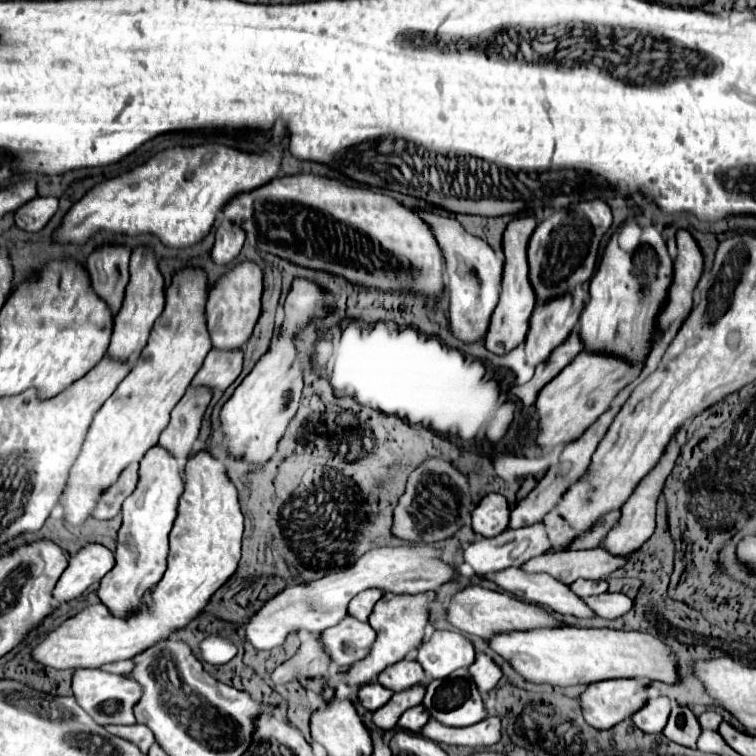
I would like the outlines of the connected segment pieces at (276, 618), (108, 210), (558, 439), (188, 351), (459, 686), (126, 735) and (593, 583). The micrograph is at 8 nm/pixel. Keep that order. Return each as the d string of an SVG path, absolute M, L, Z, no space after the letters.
M398 546L398 548L374 548L370 552L366 552L354 566L324 576L320 580L312 580L308 584L298 584L298 586L288 586L286 590L282 590L280 594L276 594L272 600L268 600L252 618L250 622L244 624L244 642L252 644L258 650L272 650L280 644L284 644L286 636L290 632L298 632L298 630L308 630L308 632L322 632L330 626L336 626L340 620L344 620L348 616L346 606L348 602L362 590L366 588L378 588L382 592L392 592L392 594L420 594L420 592L428 592L438 588L440 584L452 580L456 576L454 568L450 568L442 556L440 550L436 548L428 548L428 546Z
M208 144L198 148L174 148L162 154L156 154L144 166L134 168L122 176L106 180L94 186L82 200L78 200L68 214L64 216L60 228L54 232L54 244L86 244L92 236L106 232L106 234L122 234L122 236L140 236L150 234L158 236L158 240L168 248L190 248L202 242L216 220L216 216L224 210L224 206L234 200L238 194L252 192L278 176L280 170L280 152L268 154L242 154L232 148L224 148L220 144Z
M580 352L554 380L550 380L550 384L546 384L540 390L536 398L536 412L538 412L538 434L534 440L536 446L546 448L578 440L578 436L582 436L584 430L610 408L614 396L630 382L634 382L638 374L640 374L638 366L630 368L630 364L626 364L624 360Z
M194 268L176 272L172 286L166 290L166 306L154 322L150 340L142 350L140 360L96 412L82 450L68 472L66 488L60 498L60 506L64 506L62 520L66 526L76 528L92 518L102 492L116 484L128 464L140 462L146 452L158 444L158 436L166 428L172 408L180 402L210 352L204 304L206 274Z
M464 668L444 680L432 680L426 686L422 706L430 718L446 726L472 726L486 718L476 684Z
M134 724L134 726L106 726L106 730L118 738L130 740L132 744L136 744L142 752L148 752L148 748L154 744L154 734L148 726L142 724Z
M576 580L570 590L582 598L586 596L596 596L596 594L604 594L608 590L608 582L606 580Z

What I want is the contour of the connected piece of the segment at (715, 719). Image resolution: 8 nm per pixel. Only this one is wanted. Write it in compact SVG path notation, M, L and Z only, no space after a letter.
M704 712L704 714L700 714L698 716L698 722L700 722L700 726L702 728L708 728L708 730L716 730L718 728L718 724L722 722L722 716L718 714L718 712Z

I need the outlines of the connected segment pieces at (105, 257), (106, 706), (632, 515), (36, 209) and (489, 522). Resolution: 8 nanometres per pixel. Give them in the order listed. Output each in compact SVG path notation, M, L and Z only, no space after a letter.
M104 246L86 262L92 288L108 304L112 316L116 316L118 308L122 306L124 290L128 286L128 258L128 248Z
M76 670L72 680L72 692L78 704L102 726L106 724L134 724L134 706L142 698L142 686L126 676L110 674L104 670Z
M676 438L670 442L670 446L666 448L666 454L662 456L662 460L658 462L658 466L640 480L640 484L636 486L634 494L628 498L628 502L622 506L622 516L620 520L614 524L614 528L604 536L604 540L598 544L600 548L606 548L612 556L628 556L630 552L638 550L654 532L654 516L656 516L656 500L662 492L664 480L670 474L670 470L674 468L674 460L678 456L678 446L676 446Z
M36 196L34 200L30 200L22 208L18 208L18 212L14 214L16 226L26 232L38 232L48 224L48 220L56 214L56 210L58 210L58 198Z
M488 494L472 510L472 528L476 534L492 538L506 530L508 516L510 516L510 510L508 510L506 498L500 494Z

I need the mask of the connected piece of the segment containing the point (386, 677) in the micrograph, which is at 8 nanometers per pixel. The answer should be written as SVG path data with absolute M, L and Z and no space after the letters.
M400 660L398 664L392 664L378 676L378 684L392 692L402 692L406 688L426 686L426 674L418 662Z

